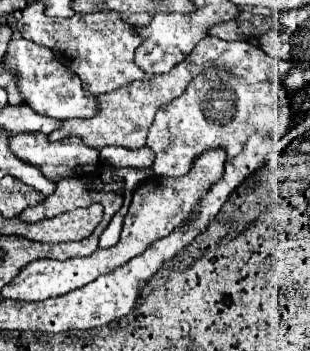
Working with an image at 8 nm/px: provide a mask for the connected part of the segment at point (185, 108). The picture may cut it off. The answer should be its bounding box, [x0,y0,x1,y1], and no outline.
[146,68,290,176]

